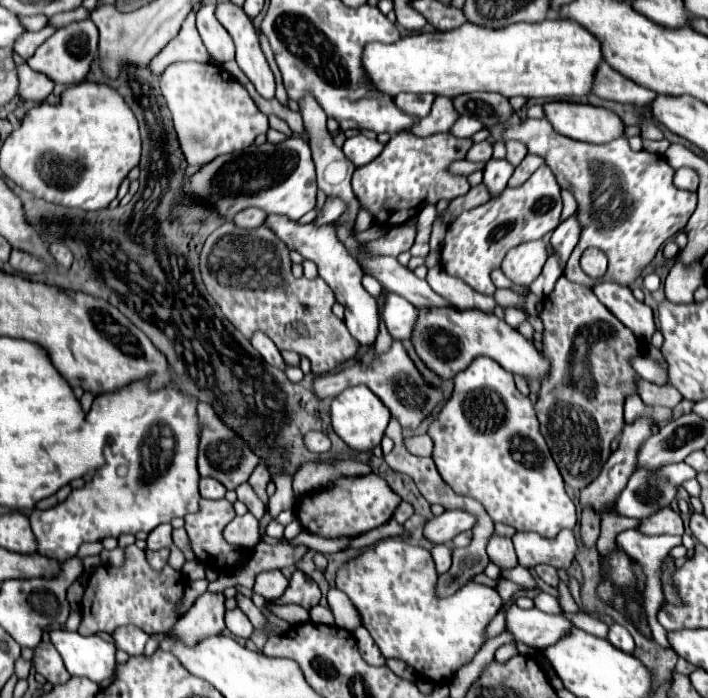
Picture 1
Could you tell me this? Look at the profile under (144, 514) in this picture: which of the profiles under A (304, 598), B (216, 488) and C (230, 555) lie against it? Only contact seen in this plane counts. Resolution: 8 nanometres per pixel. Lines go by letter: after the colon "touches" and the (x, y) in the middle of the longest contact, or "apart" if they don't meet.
A: apart
B: touches (198, 488)
C: touches (193, 512)

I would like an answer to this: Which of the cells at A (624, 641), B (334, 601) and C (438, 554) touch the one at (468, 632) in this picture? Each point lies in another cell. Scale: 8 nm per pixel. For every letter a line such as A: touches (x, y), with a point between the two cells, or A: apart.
A: apart
B: touches (352, 602)
C: touches (433, 561)

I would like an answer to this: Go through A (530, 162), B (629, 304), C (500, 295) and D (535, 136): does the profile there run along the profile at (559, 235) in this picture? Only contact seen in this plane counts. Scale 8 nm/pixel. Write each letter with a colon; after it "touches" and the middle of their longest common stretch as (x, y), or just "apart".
A: apart
B: apart
C: apart
D: touches (577, 242)

